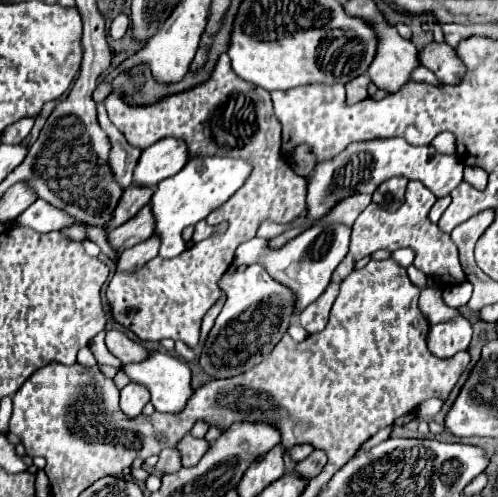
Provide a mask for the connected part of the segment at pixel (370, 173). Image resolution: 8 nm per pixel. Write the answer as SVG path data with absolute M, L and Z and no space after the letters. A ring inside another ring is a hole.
M398 136L384 138L384 140L368 140L368 142L352 142L340 156L332 160L322 160L316 164L314 172L308 178L308 196L306 196L306 222L302 226L290 226L280 236L268 240L268 248L276 250L282 248L288 240L296 238L302 230L308 230L316 220L324 218L340 200L352 194L374 194L374 190L392 176L406 176L408 180L422 182L434 196L442 198L448 196L460 182L462 182L464 164L458 156L446 156L436 152L434 146L412 146Z

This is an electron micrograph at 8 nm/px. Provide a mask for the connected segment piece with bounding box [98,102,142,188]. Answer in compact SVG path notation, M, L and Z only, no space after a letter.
M100 102L98 104L98 122L102 126L102 130L108 134L110 142L112 142L112 152L110 152L110 166L114 170L116 180L120 180L118 184L122 188L128 188L132 184L132 172L136 168L136 160L142 154L142 148L134 148L130 146L124 136L118 132L118 128L108 120L106 116L106 108Z

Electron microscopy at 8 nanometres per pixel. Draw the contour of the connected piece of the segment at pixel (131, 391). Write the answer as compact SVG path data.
M130 382L120 390L120 408L128 418L136 418L142 414L142 408L150 402L150 392L142 384Z

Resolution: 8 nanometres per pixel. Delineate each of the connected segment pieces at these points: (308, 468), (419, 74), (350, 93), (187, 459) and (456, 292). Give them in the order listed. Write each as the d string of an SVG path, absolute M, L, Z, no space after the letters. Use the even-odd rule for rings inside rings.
M314 450L306 460L298 462L296 472L298 472L300 476L304 476L304 478L318 476L318 474L322 472L322 468L324 468L324 464L326 464L326 460L328 460L328 458L324 456L324 452L322 452L322 450Z
M420 66L420 68L412 74L412 78L416 78L418 82L430 82L430 84L444 86L444 84L440 84L440 80L434 76L434 72L430 72L430 70L428 70L428 68L424 68L424 66Z
M362 74L362 76L354 78L352 82L348 82L346 84L346 100L348 100L348 104L356 104L356 102L364 100L368 96L368 92L366 92L368 84L370 84L370 80L368 80L366 74Z
M190 432L188 436L184 436L184 440L180 440L180 444L176 446L178 452L180 452L180 460L182 460L182 466L196 466L198 460L204 456L204 452L208 450L208 442L206 440L198 440L194 438Z
M470 282L447 286L442 291L444 302L452 308L460 308L460 306L468 304L470 296L472 296L472 284Z

